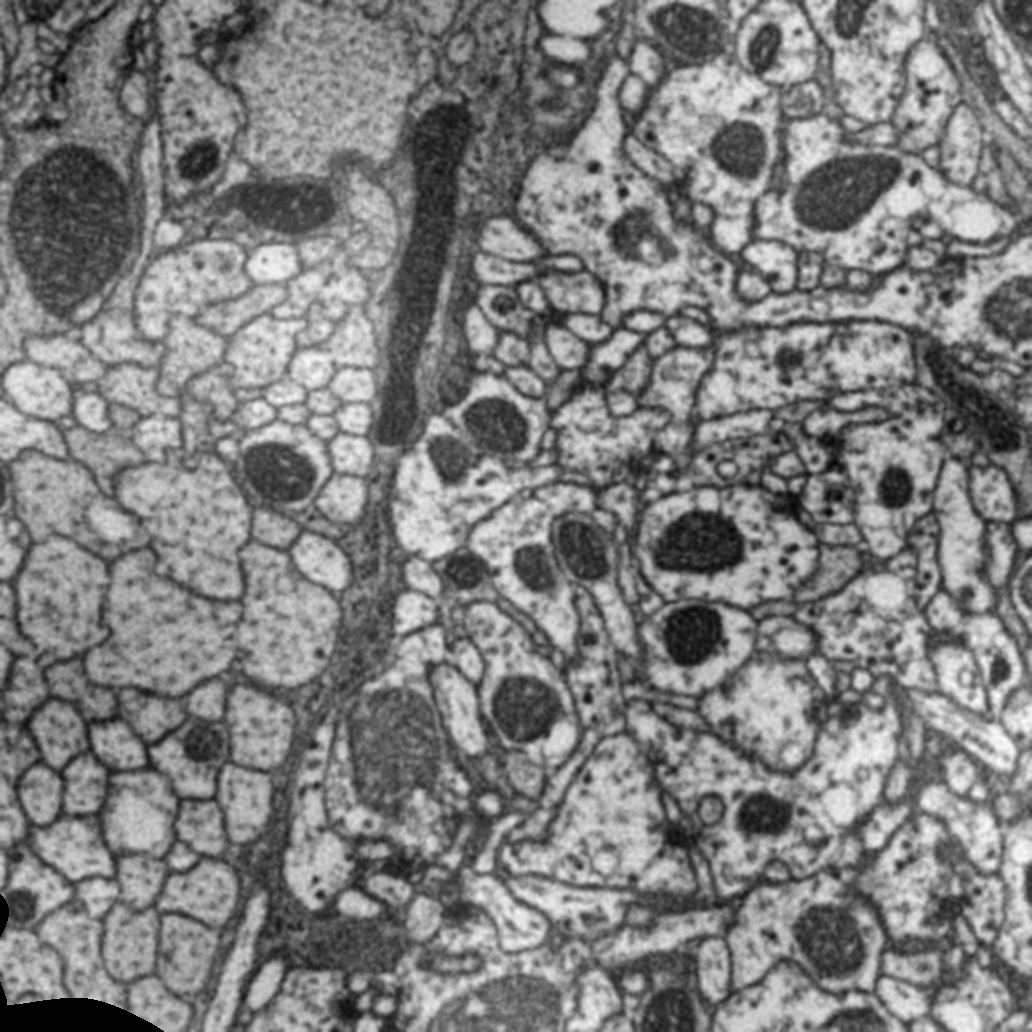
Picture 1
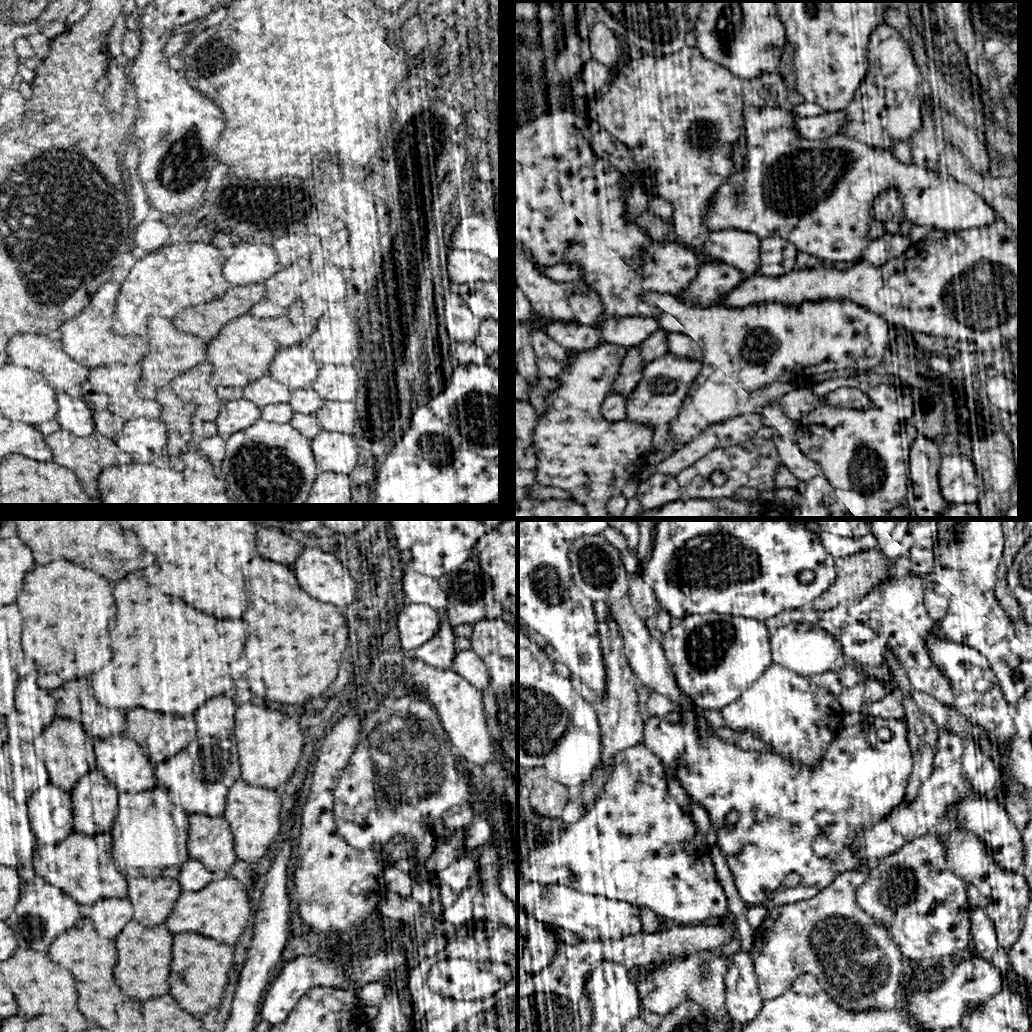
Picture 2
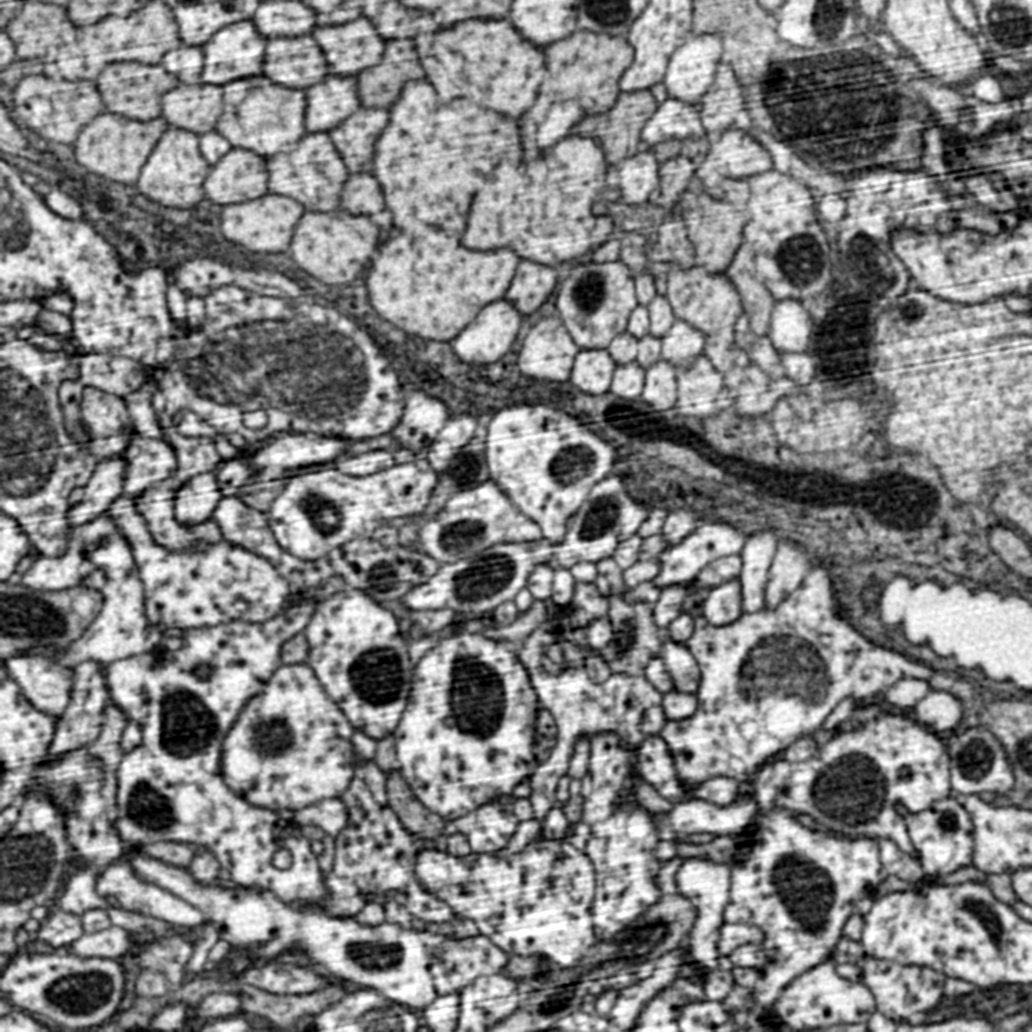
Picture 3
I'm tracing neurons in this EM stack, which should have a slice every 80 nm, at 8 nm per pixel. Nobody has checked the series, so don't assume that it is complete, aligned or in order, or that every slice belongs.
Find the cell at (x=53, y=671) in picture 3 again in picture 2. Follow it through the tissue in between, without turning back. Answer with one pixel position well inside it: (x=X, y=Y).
(x=855, y=962)

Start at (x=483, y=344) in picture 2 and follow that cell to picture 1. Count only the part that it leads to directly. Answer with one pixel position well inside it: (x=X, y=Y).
(x=512, y=350)

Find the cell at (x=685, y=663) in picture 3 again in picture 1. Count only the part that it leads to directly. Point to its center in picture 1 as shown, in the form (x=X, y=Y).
(x=589, y=440)

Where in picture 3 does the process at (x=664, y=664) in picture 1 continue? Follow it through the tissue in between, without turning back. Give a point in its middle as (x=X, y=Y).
(x=353, y=645)

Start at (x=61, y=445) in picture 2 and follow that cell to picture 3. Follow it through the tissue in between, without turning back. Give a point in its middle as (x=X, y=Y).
(x=619, y=132)

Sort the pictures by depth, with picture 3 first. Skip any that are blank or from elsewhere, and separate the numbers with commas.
3, 1, 2

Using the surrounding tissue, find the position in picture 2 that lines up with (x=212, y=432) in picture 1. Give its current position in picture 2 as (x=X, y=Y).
(x=202, y=435)

